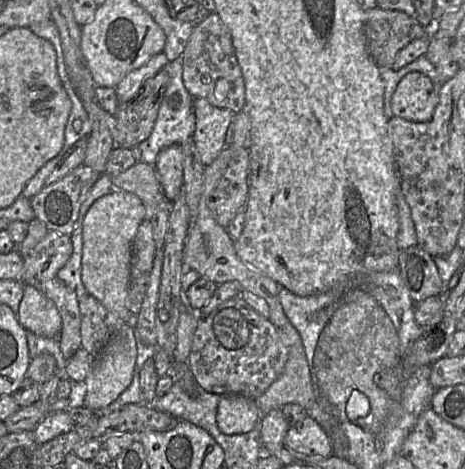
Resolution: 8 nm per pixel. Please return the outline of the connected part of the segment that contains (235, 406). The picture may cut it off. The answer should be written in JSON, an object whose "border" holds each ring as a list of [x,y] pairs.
{"border":[[[222,394],[217,423],[226,434],[247,433],[254,429],[261,419],[258,399],[244,394]]]}

